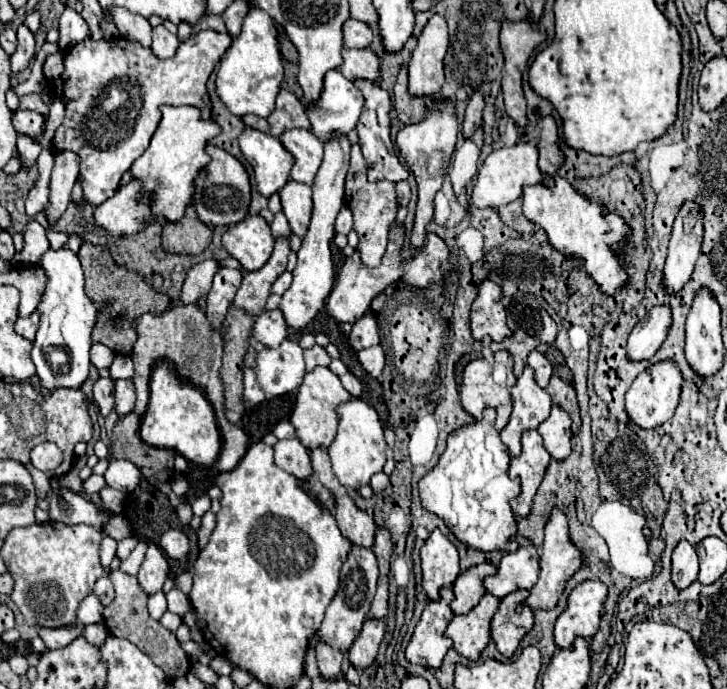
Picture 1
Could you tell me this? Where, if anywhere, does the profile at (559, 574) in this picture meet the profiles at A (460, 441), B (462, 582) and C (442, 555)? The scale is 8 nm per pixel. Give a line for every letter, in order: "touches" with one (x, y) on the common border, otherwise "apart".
A: apart
B: apart
C: apart

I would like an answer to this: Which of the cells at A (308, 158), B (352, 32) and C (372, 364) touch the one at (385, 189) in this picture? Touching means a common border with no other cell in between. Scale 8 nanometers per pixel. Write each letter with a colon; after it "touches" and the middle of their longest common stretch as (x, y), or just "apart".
A: apart
B: apart
C: apart

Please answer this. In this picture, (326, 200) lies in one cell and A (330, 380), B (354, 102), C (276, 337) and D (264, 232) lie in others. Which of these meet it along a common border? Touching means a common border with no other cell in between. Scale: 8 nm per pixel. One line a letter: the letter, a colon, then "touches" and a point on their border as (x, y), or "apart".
A: apart
B: touches (336, 139)
C: touches (284, 317)
D: apart

